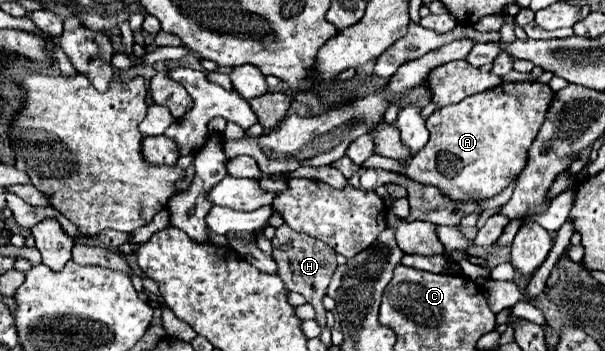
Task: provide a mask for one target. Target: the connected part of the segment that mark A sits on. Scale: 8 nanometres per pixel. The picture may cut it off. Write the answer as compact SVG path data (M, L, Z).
M502 82L500 86L474 94L458 104L442 106L428 118L430 138L412 160L400 164L372 154L362 168L402 172L420 184L440 188L452 200L486 200L502 192L526 166L528 148L544 124L554 92L540 82Z

